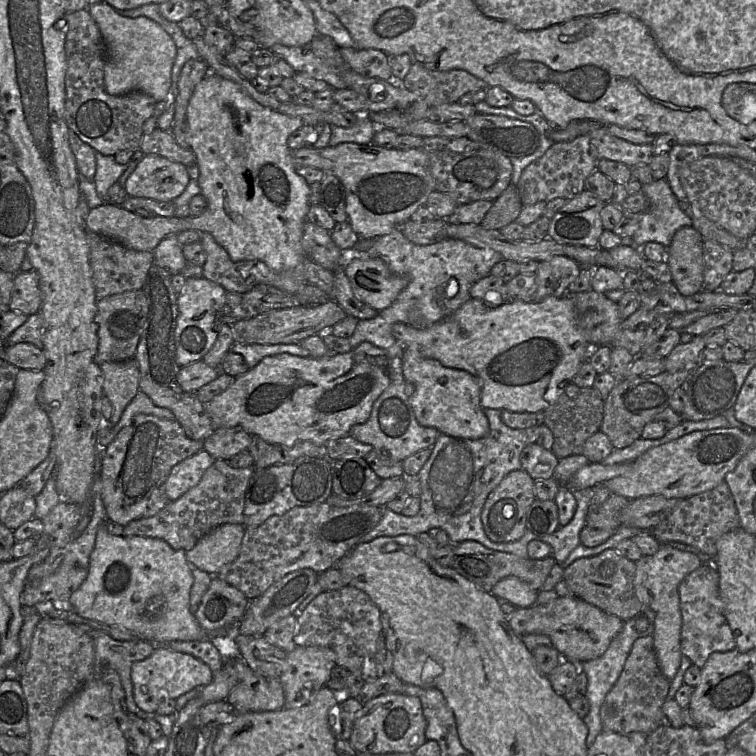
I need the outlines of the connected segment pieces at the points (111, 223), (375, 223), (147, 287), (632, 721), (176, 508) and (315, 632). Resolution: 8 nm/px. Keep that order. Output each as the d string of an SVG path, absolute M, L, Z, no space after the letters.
M210 72L195 87L189 100L185 122L189 129L189 149L195 157L195 164L199 170L198 185L200 194L206 200L206 208L199 216L187 216L184 218L177 217L160 217L155 216L151 219L143 218L132 211L123 208L120 205L112 203L103 203L92 208L85 219L85 227L87 230L98 233L110 240L119 242L124 246L136 251L152 252L158 244L166 237L186 230L196 230L197 232L209 233L214 240L228 253L232 261L258 260L264 262L272 270L272 281L270 286L277 287L289 294L297 294L298 291L308 284L305 279L304 261L308 259L302 248L303 225L307 221L307 213L309 204L309 184L296 173L296 167L292 162L291 150L287 145L288 137L301 126L304 125L300 118L290 117L272 110L255 102L239 85L225 79L215 73Z
M341 143L335 147L322 148L319 154L331 162L330 172L327 173L336 176L345 189L347 222L358 238L381 237L401 227L420 206L425 206L429 194L436 190L428 155L421 148L402 150L387 149L372 143Z
M152 264L149 268L142 290L147 299L145 323L137 346L134 359L137 361L140 371L139 389L145 393L157 406L169 409L175 419L184 429L186 435L192 440L205 441L216 428L207 413L205 404L196 396L196 393L184 391L177 381L177 374L181 367L176 362L175 329L178 317L177 297L172 286L172 275L158 265Z
M653 636L638 638L633 643L619 679L601 705L603 731L649 735L662 725L662 707L668 699L669 688L670 680L662 673L656 658Z
M215 460L205 471L200 482L180 498L170 501L156 515L134 520L124 527L124 537L152 537L164 540L174 550L190 550L214 528L227 523L243 524L245 495L255 471L252 465L233 468L226 460Z
M351 586L320 593L308 604L297 620L297 634L293 638L296 646L330 648L337 655L337 666L346 668L350 673L361 670L367 659L373 659L378 639L382 634L379 608L365 592Z

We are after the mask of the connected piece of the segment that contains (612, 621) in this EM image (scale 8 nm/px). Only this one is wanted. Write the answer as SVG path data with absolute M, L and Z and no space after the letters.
M573 596L573 597L558 597L555 600L553 600L547 604L533 605L532 607L529 607L529 608L516 608L510 617L509 625L511 626L513 631L519 636L523 636L523 635L527 635L527 634L544 634L544 635L548 636L551 640L551 646L554 647L560 653L560 655L562 656L562 658L564 660L568 660L568 661L574 662L576 664L580 664L582 662L593 660L593 659L598 658L601 655L603 655L604 652L608 649L612 640L615 638L615 636L622 630L623 621L621 619L619 619L619 617L606 613L606 612L602 611L601 609L597 608L596 606L594 606L576 596Z

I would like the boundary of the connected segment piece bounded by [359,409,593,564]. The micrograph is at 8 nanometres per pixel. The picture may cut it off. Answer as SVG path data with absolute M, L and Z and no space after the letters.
M484 409L489 421L489 433L480 439L465 439L440 433L432 453L417 474L421 483L420 510L412 517L383 508L380 522L369 533L365 534L359 543L370 542L380 536L412 535L418 536L433 528L444 530L452 544L464 541L477 541L486 548L515 554L523 559L529 558L527 551L531 541L544 542L551 546L556 563L562 564L569 554L581 544L580 532L586 526L586 515L593 496L592 488L573 491L577 500L577 508L572 520L565 526L560 526L554 533L539 536L526 529L524 535L517 541L497 543L490 540L483 528L481 513L489 494L498 486L503 478L514 470L520 470L520 455L528 445L525 430L508 427L501 419L499 409Z

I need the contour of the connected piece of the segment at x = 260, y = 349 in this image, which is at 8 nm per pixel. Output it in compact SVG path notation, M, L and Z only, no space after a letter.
M234 343L230 351L241 354L248 367L255 367L264 357L288 353L299 357L311 357L299 344L244 344Z

